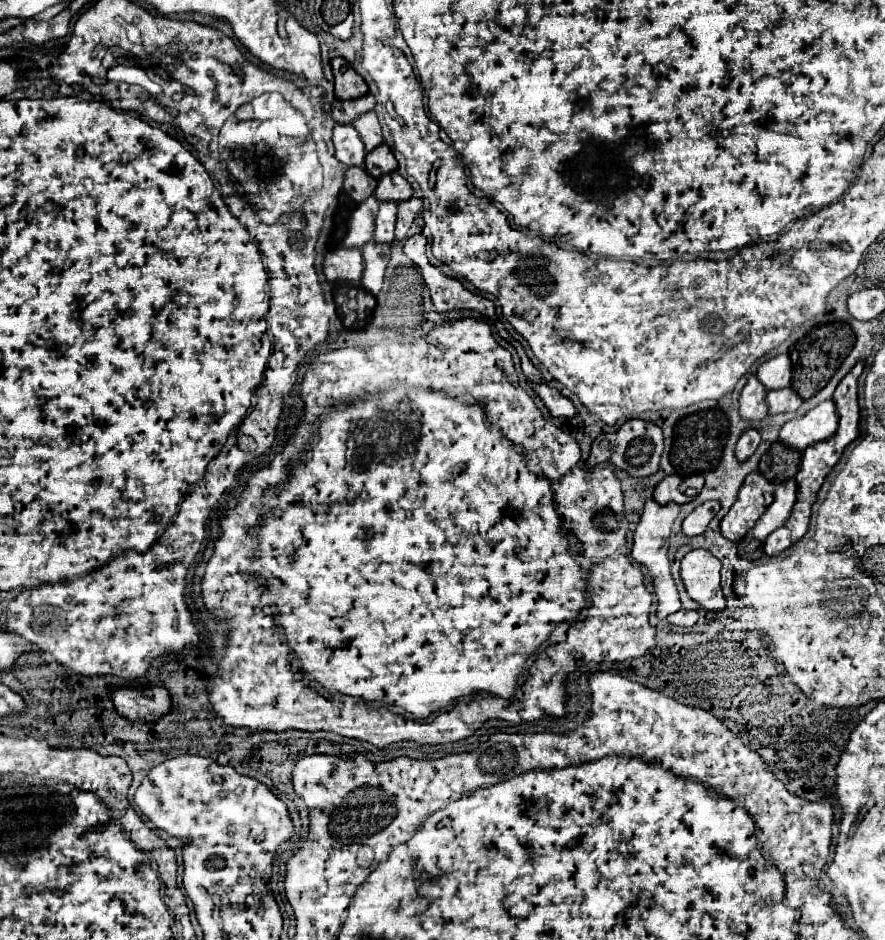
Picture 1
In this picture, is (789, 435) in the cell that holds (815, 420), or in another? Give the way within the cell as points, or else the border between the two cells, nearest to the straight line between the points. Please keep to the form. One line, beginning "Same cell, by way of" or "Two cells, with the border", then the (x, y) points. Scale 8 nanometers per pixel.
Same cell, by way of (800, 426)

